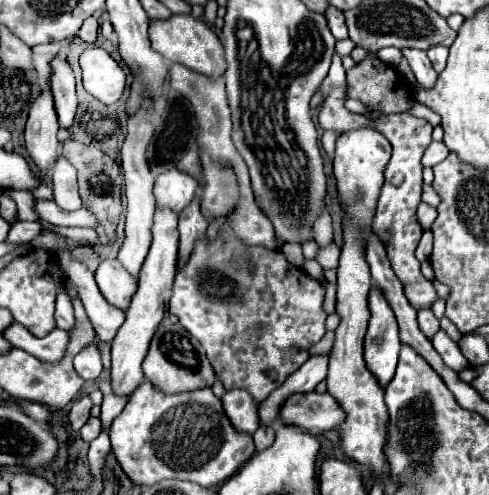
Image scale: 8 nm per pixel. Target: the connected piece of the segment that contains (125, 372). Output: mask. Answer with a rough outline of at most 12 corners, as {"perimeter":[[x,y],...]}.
{"perimeter":[[157,209],[139,289],[111,347],[111,385],[131,395],[177,273],[177,215]]}

